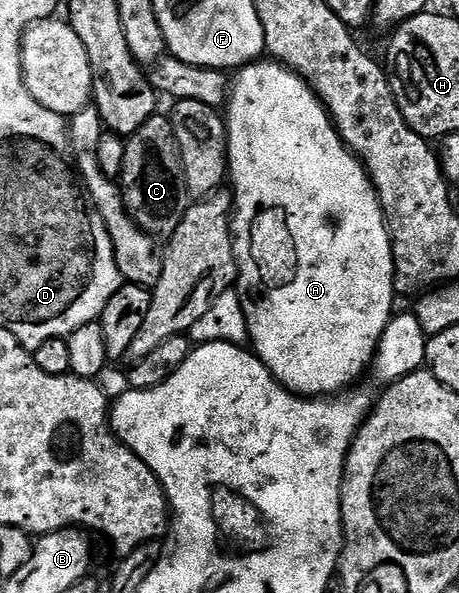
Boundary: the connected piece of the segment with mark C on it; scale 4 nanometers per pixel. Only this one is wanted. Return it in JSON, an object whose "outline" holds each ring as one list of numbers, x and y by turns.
{"outline":[[158,113,143,121,137,132,128,136,119,180,121,196,125,198,129,215,143,231,154,237,172,236,191,206,173,121,166,116,164,119,163,115]]}

